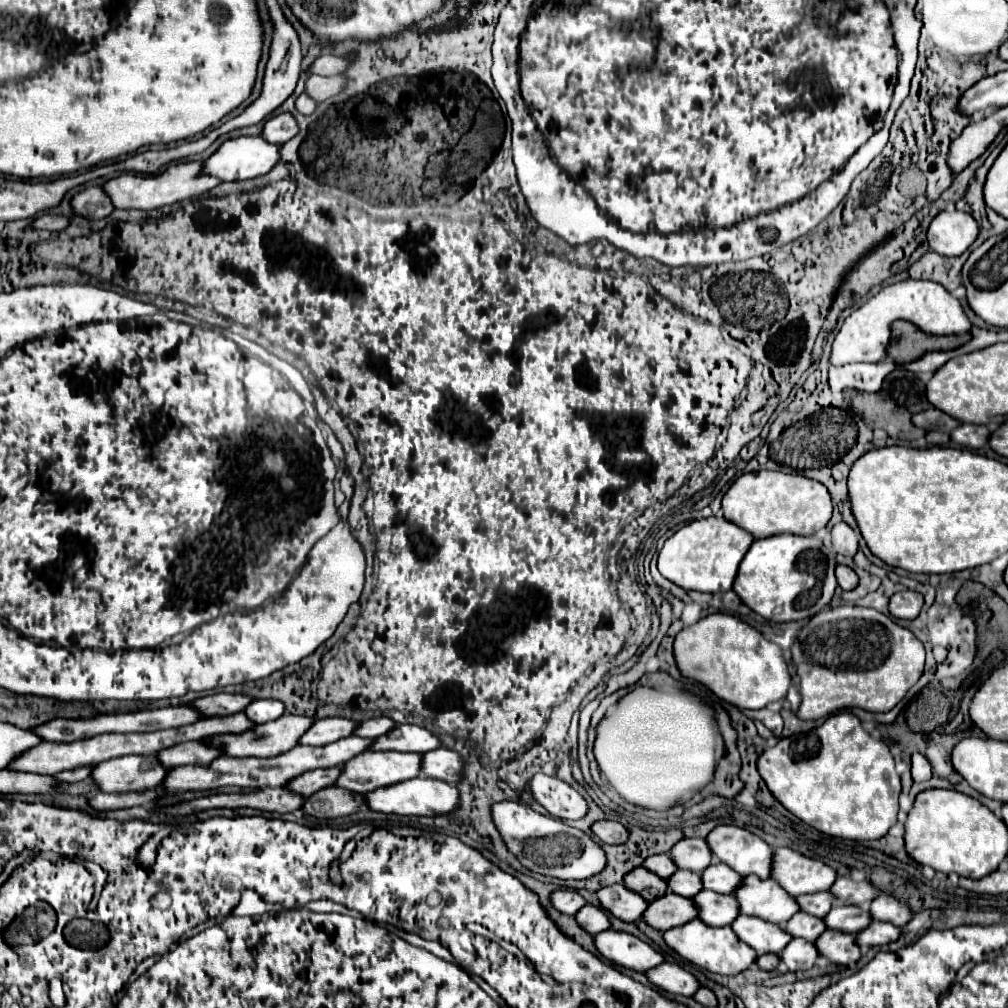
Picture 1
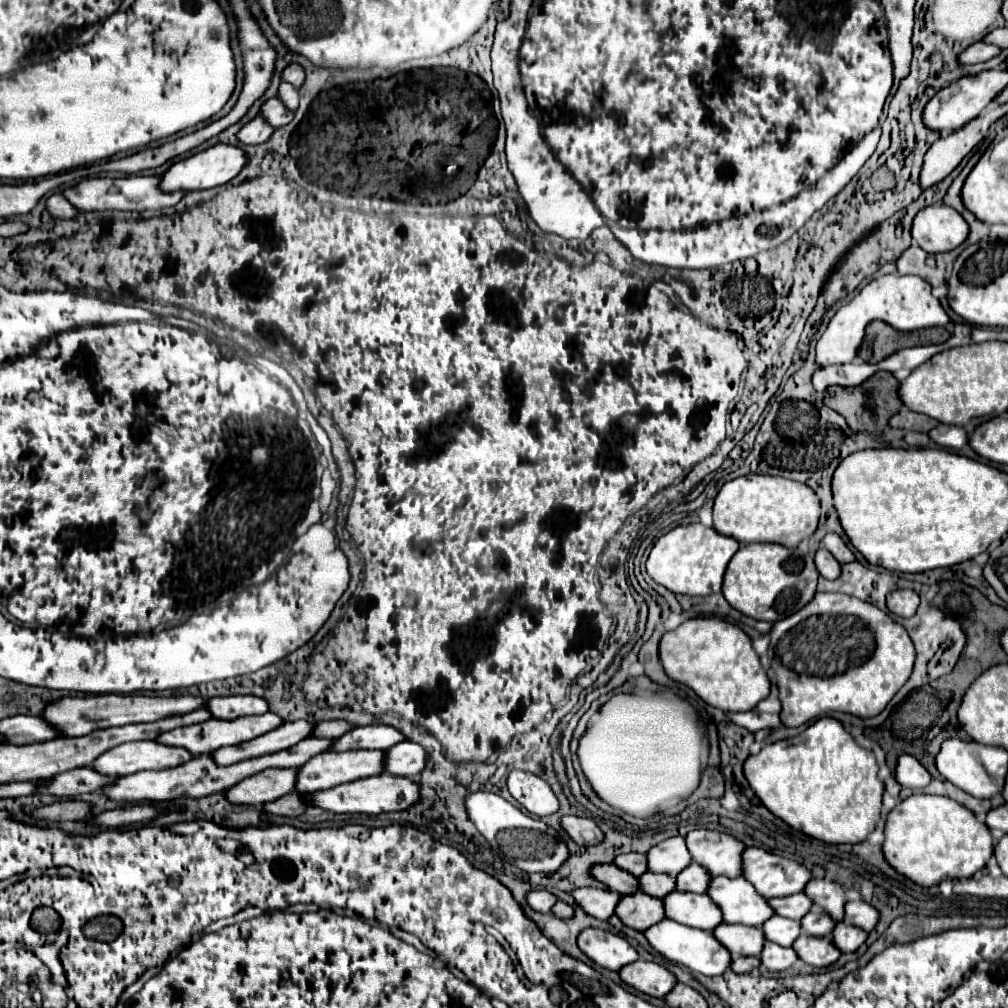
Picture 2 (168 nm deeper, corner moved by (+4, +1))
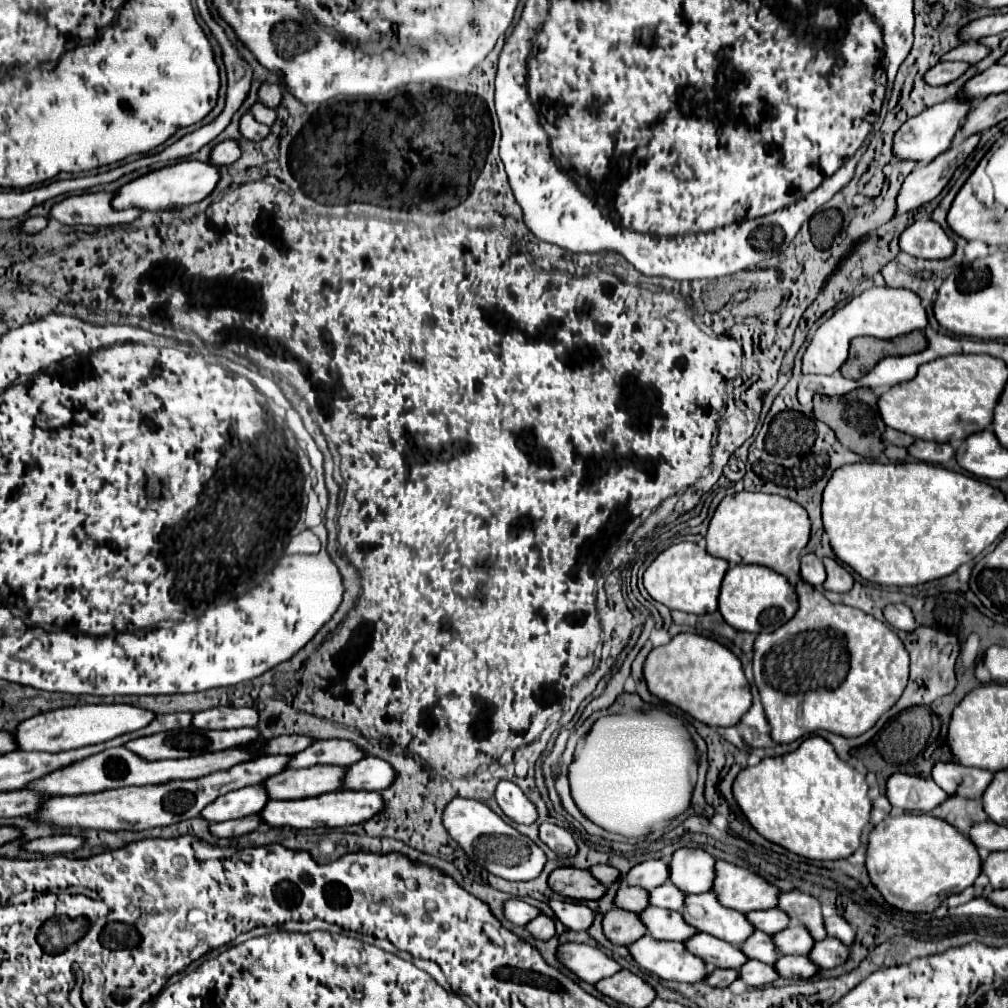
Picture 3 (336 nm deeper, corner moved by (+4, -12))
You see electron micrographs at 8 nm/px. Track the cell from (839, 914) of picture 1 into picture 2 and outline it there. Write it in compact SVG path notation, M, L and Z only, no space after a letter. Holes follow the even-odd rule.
M817 905L811 907L811 911L801 919L801 931L813 937L825 937L831 933L831 929L835 927L835 921L831 921L831 917L827 917L827 913L819 911Z

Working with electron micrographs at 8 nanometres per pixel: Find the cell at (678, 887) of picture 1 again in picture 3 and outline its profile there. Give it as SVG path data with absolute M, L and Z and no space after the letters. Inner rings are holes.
M621 884L617 890L617 896L615 896L615 906L639 914L641 910L649 908L649 892L639 886Z

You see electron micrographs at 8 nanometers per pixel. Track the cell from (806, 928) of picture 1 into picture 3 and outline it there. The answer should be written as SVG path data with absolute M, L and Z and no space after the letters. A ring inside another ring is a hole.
M761 930L751 934L747 942L741 946L741 950L747 954L747 958L755 958L765 964L775 964L779 958L779 952L775 950L775 942L771 942L771 936L763 934Z

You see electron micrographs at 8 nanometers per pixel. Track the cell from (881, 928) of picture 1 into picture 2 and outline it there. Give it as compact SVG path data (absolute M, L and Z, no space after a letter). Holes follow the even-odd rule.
M839 921L833 929L833 945L841 951L841 953L853 953L857 951L865 939L867 939L867 931L863 929L855 929L853 925L847 925L845 921Z

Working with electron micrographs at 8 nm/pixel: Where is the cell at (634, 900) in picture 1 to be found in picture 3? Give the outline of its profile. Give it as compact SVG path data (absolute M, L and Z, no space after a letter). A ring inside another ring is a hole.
M551 900L549 904L555 916L571 930L587 930L595 920L595 912L585 904L573 900Z

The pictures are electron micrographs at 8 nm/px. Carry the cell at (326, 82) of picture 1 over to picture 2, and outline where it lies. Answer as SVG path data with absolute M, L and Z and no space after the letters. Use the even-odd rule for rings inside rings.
M281 83L281 85L279 85L277 99L283 101L283 105L285 105L289 111L295 111L297 105L299 105L299 93L295 91L293 85L287 85L287 83Z

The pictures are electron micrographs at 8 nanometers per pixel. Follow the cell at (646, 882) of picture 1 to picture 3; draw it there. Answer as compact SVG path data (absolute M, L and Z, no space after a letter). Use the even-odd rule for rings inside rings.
M557 868L549 876L549 886L573 900L597 900L605 896L607 888L589 872L579 868Z

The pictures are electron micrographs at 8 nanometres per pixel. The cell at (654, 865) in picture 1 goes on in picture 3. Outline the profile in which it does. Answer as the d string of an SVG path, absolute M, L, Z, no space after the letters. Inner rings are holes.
M609 864L607 866L595 866L591 870L593 870L593 876L597 876L605 886L611 886L613 882L617 882L621 878L621 872Z

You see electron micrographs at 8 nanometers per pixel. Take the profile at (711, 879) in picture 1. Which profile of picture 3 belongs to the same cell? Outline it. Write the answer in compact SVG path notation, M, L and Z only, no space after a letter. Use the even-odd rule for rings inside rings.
M665 882L663 886L659 886L651 892L649 904L659 906L659 908L667 908L667 910L681 910L683 898L687 898L687 894L683 894L679 888L675 888L673 882Z

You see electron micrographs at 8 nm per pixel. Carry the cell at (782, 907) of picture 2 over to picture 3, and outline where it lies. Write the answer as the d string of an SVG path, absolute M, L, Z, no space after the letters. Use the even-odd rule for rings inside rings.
M771 908L771 910L759 910L759 912L751 912L747 914L749 922L757 928L763 930L767 934L777 934L779 930L783 930L783 926L787 926L787 922L791 918L787 918L787 914L783 914L783 910L779 908Z

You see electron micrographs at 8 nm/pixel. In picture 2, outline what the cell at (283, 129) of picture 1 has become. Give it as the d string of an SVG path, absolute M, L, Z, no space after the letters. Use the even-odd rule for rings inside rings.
M259 115L255 119L251 119L249 123L245 123L239 133L237 133L237 139L245 145L259 145L259 143L265 143L273 133L273 127L269 127Z

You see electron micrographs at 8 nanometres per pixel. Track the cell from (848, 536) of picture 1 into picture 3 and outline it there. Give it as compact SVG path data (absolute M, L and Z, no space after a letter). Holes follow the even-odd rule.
M823 558L823 564L827 570L827 580L823 588L833 592L847 592L853 586L853 576L835 558Z

